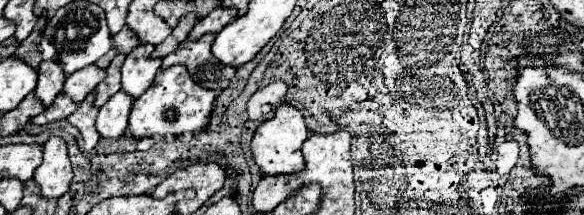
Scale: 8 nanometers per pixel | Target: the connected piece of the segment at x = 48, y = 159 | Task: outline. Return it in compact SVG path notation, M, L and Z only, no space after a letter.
M49 137L43 145L43 163L37 167L33 179L41 187L45 199L59 199L69 191L73 169L63 137Z

